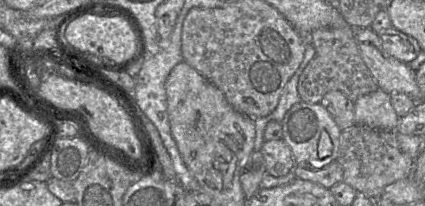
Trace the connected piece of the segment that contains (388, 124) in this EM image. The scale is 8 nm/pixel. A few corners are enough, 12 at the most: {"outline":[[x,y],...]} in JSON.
{"outline":[[390,94],[354,101],[354,125],[396,131]]}

